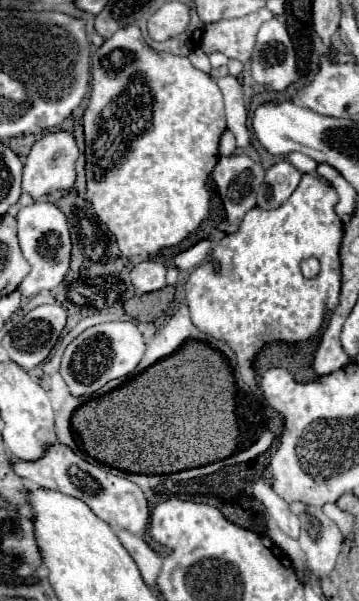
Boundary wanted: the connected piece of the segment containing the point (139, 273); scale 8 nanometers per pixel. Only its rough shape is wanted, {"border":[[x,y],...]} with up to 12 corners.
{"border":[[147,260],[131,270],[137,294],[161,290],[167,266]]}

